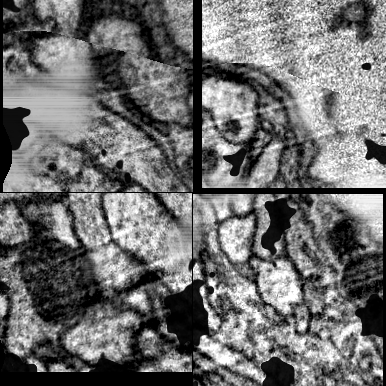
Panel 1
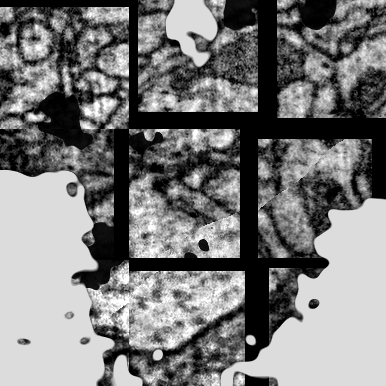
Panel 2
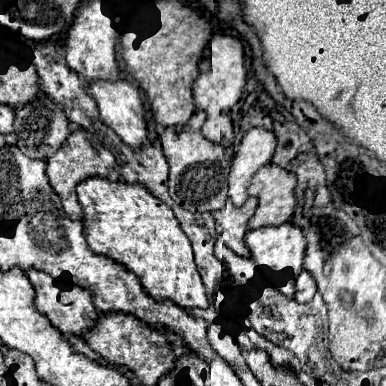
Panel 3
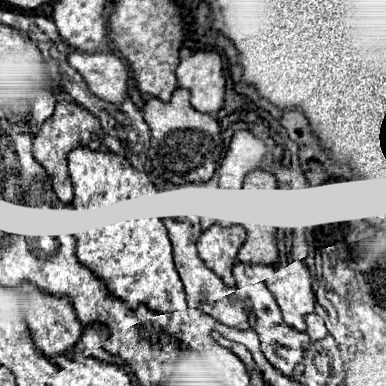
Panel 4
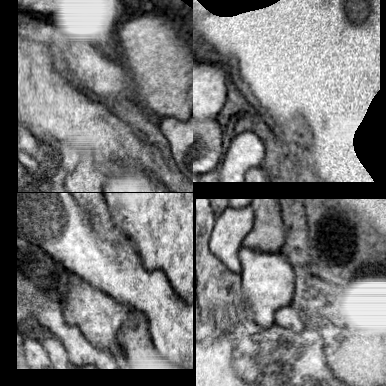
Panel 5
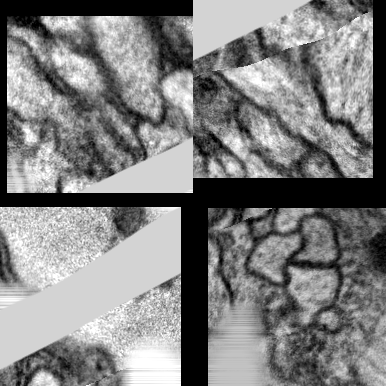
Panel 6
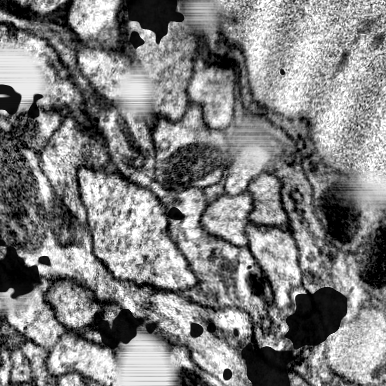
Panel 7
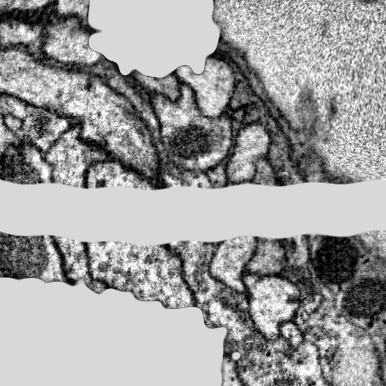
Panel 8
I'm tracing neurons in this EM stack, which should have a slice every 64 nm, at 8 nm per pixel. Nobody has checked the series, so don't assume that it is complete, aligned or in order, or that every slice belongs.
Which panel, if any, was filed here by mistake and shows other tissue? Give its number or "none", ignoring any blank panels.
2

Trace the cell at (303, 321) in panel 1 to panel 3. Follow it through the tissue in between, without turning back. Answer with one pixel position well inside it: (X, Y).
(305, 290)

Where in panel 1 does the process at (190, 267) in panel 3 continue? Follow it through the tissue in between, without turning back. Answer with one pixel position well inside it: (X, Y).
(138, 221)

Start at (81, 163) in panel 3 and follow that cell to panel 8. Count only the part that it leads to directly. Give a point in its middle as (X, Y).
(71, 156)

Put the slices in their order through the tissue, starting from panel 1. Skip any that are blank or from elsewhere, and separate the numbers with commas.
1, 8, 5, 6, 7, 4, 3

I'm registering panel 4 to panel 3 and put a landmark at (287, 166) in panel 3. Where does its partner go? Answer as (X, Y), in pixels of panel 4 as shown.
(277, 172)

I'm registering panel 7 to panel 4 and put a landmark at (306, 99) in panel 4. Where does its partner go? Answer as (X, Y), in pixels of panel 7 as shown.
(314, 106)

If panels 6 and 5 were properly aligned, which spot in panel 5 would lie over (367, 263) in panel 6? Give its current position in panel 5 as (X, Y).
(316, 253)

